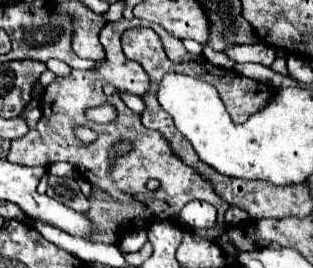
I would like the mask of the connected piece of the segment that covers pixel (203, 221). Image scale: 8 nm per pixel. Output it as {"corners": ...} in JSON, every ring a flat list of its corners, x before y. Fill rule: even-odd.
{"corners":[[188,202,184,208,184,224,200,226,200,228,210,228,216,222,216,208,208,202]]}

